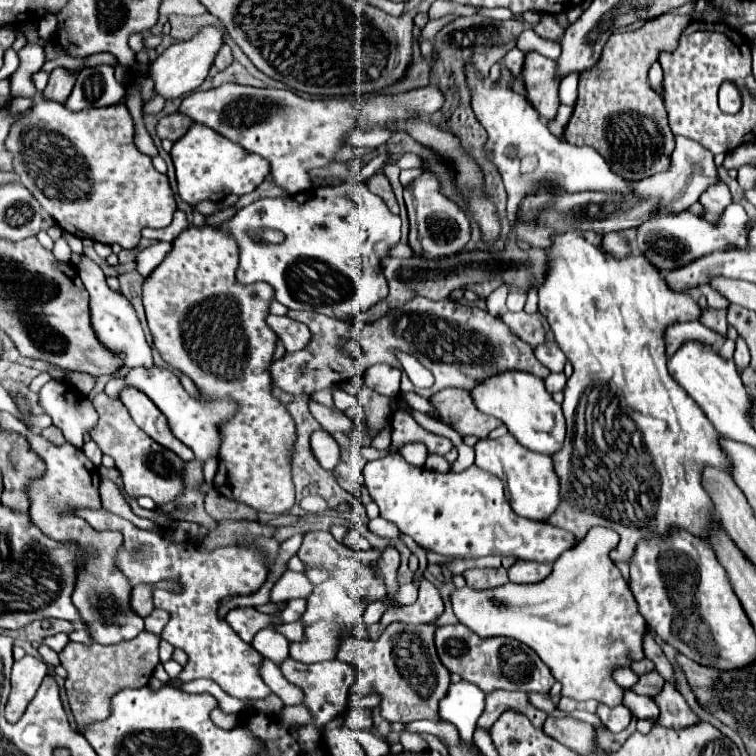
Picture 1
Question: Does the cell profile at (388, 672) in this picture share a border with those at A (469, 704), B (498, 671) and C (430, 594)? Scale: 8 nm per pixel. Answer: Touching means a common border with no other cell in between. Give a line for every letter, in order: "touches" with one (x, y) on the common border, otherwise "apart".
A: touches (439, 702)
B: touches (438, 655)
C: touches (410, 623)

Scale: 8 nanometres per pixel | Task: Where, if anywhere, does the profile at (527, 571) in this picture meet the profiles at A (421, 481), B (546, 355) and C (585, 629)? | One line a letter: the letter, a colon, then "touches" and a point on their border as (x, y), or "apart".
A: touches (534, 561)
B: apart
C: touches (533, 582)

